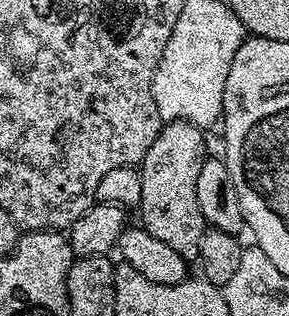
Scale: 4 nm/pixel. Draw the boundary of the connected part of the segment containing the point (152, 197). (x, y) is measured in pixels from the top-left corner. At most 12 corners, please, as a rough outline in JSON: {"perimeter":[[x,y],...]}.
{"perimeter":[[166,122],[139,169],[142,228],[188,259],[208,228],[200,126]]}

